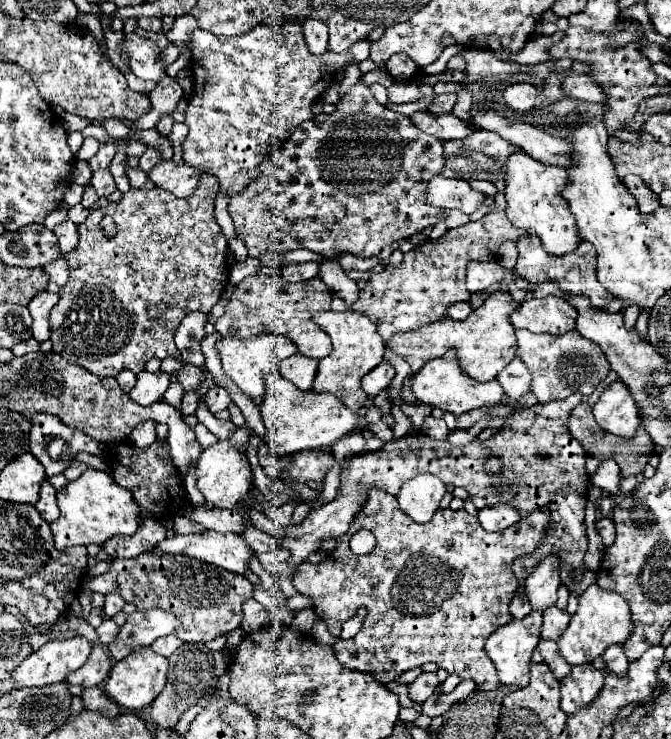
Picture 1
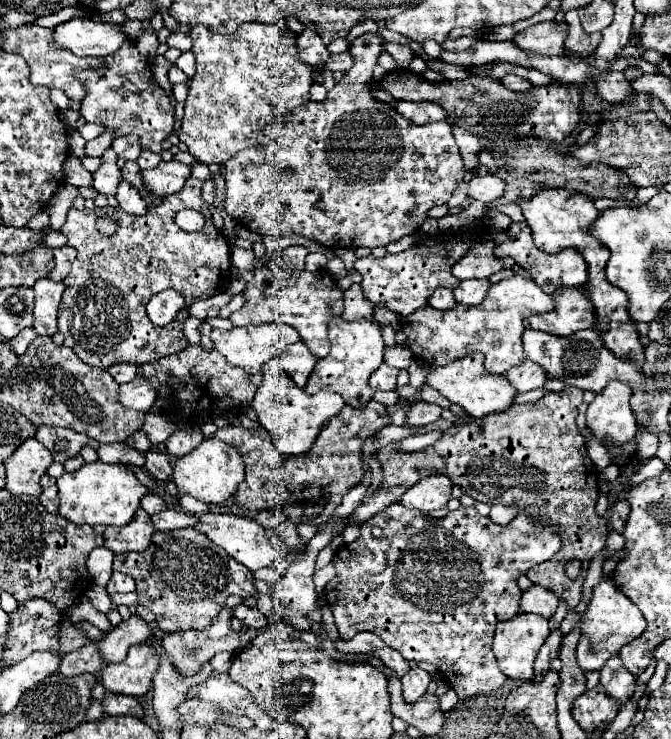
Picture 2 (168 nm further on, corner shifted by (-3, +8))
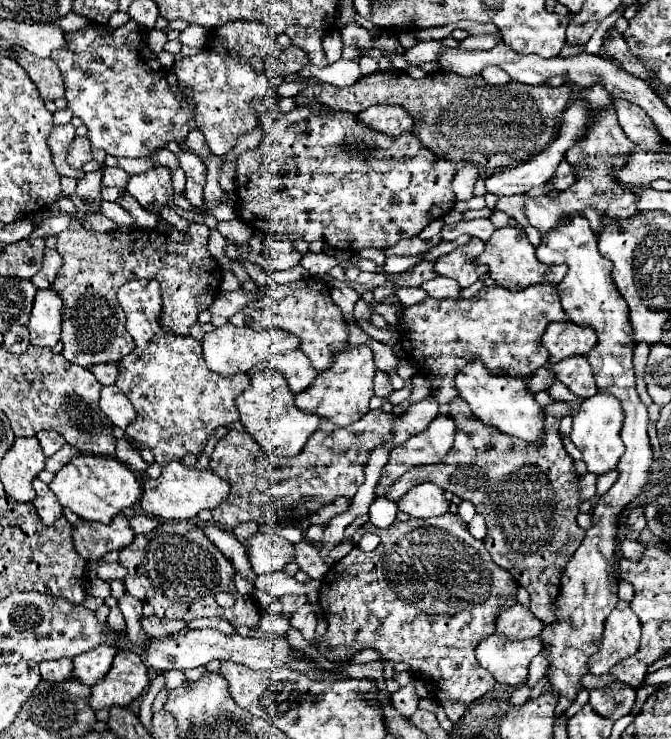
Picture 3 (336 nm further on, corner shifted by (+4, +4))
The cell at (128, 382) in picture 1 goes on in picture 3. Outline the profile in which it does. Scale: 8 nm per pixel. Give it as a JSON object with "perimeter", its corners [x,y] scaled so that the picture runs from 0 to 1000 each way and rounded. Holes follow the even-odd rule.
{"perimeter":[[[155,491],[155,494],[137,494],[134,502],[143,507],[143,513],[152,521],[170,521],[176,513],[176,497],[170,491]]]}

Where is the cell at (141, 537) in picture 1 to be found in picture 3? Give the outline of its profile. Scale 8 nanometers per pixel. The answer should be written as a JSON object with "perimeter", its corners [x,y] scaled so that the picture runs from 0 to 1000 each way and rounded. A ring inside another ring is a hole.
{"perimeter":[[[185,697],[170,700],[164,710],[125,705],[110,713],[110,737],[128,759],[146,759],[164,746],[179,746],[200,732],[200,719]]]}

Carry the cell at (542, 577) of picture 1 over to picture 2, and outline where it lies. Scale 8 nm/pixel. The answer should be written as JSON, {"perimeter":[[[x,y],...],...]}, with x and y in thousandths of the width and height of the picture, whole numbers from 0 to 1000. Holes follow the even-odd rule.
{"perimeter":[[[788,794],[776,808],[773,829],[800,829],[800,832],[809,832],[809,835],[821,838],[830,819],[833,819],[830,805],[818,802],[809,794]]]}

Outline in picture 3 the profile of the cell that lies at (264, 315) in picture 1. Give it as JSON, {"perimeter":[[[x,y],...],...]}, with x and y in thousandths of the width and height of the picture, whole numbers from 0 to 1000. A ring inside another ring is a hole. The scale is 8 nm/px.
{"perimeter":[[[459,375],[435,383],[405,383],[399,386],[387,402],[367,415],[361,415],[352,426],[343,429],[343,437],[352,442],[373,442],[373,445],[399,445],[414,442],[423,445],[447,459],[447,472],[462,486],[471,502],[489,499],[495,488],[495,478],[516,470],[519,451],[513,442],[513,429],[507,415],[492,402],[492,388],[483,378]]]}

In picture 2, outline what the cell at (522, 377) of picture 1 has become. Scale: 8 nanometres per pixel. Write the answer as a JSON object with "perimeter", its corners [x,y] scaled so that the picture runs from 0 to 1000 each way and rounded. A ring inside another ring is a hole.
{"perimeter":[[[779,488],[773,497],[765,497],[762,502],[753,505],[753,510],[762,516],[762,521],[770,524],[773,532],[785,532],[791,526],[809,524],[815,510],[812,510],[812,499],[806,499],[800,491],[794,488]]]}

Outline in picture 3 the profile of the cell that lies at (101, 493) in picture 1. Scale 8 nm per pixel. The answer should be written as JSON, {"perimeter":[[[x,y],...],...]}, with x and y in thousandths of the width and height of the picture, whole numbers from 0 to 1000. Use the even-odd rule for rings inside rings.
{"perimeter":[[[119,616],[92,632],[75,662],[83,667],[92,686],[101,686],[107,694],[128,705],[164,708],[173,697],[182,694],[188,686],[200,686],[200,681],[212,670],[212,656],[206,645],[173,618],[140,618],[140,616]]]}

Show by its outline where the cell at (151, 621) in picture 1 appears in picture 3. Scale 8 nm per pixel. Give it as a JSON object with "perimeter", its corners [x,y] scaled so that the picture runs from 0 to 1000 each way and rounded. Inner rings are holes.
{"perimeter":[[[152,870],[152,873],[110,889],[110,919],[122,922],[122,924],[128,924],[134,930],[143,927],[164,908],[173,884],[176,884],[173,873]]]}

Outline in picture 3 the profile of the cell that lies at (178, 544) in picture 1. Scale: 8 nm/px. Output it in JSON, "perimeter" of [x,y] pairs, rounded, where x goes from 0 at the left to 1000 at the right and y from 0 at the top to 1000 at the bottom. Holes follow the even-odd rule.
{"perimeter":[[[379,721],[367,729],[367,740],[382,778],[417,773],[438,756],[438,737],[408,721]]]}

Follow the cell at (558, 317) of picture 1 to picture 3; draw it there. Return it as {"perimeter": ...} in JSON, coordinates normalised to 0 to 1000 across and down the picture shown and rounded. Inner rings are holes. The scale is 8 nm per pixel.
{"perimeter":[[[826,434],[814,442],[805,464],[817,472],[820,488],[838,488],[852,480],[873,480],[888,461],[882,442],[867,442],[852,434]]]}

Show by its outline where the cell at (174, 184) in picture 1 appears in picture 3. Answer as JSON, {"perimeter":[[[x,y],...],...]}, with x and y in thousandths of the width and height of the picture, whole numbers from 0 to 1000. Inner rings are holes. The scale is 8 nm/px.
{"perimeter":[[[232,226],[221,234],[194,240],[188,258],[212,277],[221,280],[224,275],[249,277],[270,294],[286,298],[291,302],[304,302],[304,291],[277,286],[261,277],[256,271],[256,237],[250,226]]]}

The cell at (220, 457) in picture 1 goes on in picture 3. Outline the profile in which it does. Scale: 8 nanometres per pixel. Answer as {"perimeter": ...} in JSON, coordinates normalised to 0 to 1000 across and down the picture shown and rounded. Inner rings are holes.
{"perimeter":[[[250,624],[241,629],[241,640],[232,648],[221,648],[215,654],[212,689],[218,697],[241,700],[241,702],[286,702],[301,689],[322,689],[343,670],[343,656],[331,651],[316,635],[277,632],[271,624]]]}

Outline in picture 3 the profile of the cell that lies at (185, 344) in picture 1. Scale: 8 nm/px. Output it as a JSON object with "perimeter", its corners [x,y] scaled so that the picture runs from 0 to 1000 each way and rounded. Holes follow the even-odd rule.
{"perimeter":[[[358,391],[355,394],[331,394],[319,405],[319,410],[310,415],[310,421],[313,421],[313,426],[331,426],[331,429],[343,432],[355,418],[361,418],[367,410],[373,410],[379,405],[385,405],[385,394],[376,399],[370,399]]]}

